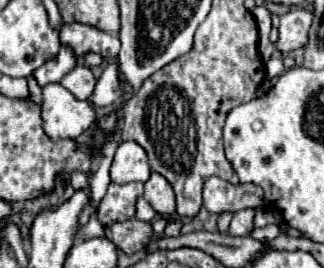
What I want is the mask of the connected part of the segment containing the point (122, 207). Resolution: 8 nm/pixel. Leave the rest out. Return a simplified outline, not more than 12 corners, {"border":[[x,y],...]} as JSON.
{"border":[[143,182],[109,184],[99,204],[99,222],[135,214]]}

